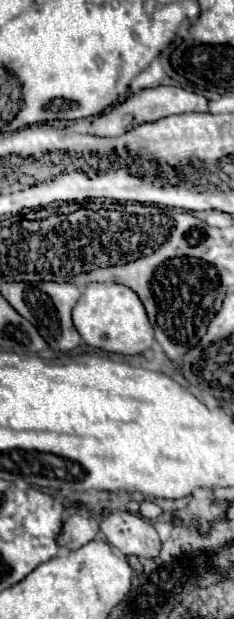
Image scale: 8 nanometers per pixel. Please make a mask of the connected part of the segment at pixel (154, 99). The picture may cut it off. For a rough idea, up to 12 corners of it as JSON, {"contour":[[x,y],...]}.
{"contour":[[181,87],[131,93],[91,121],[89,133],[117,137],[143,121],[207,111]]}

